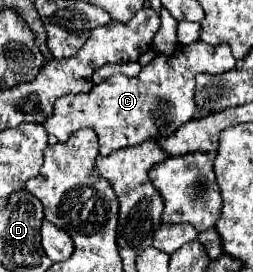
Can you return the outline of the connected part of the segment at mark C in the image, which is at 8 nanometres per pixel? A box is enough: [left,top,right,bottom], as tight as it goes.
[43,41,237,155]

